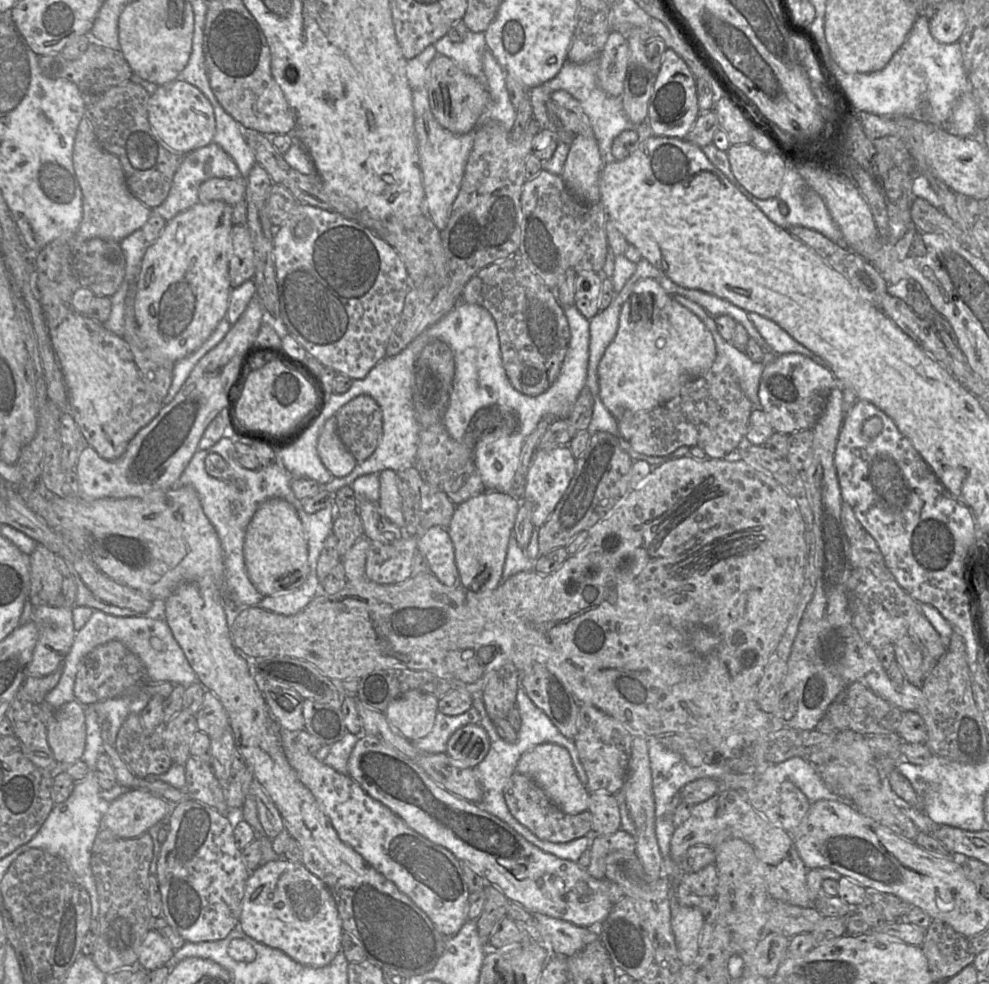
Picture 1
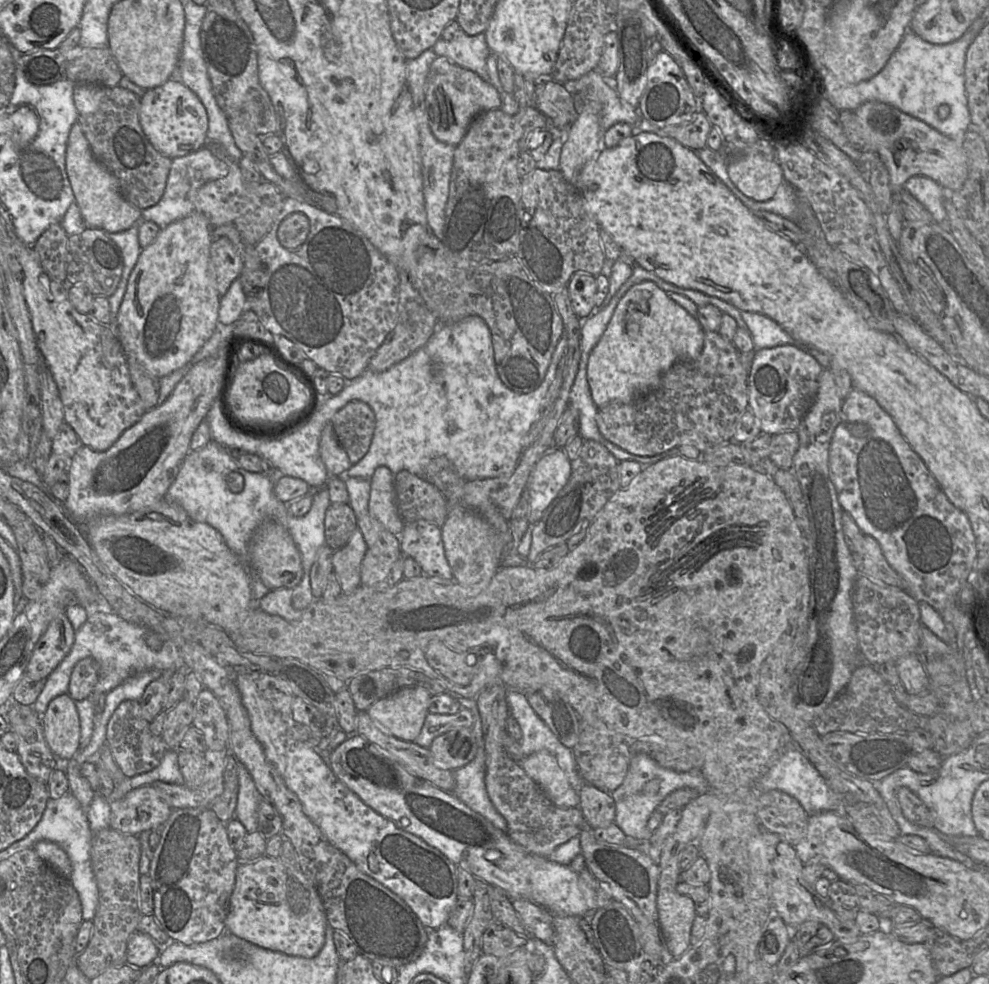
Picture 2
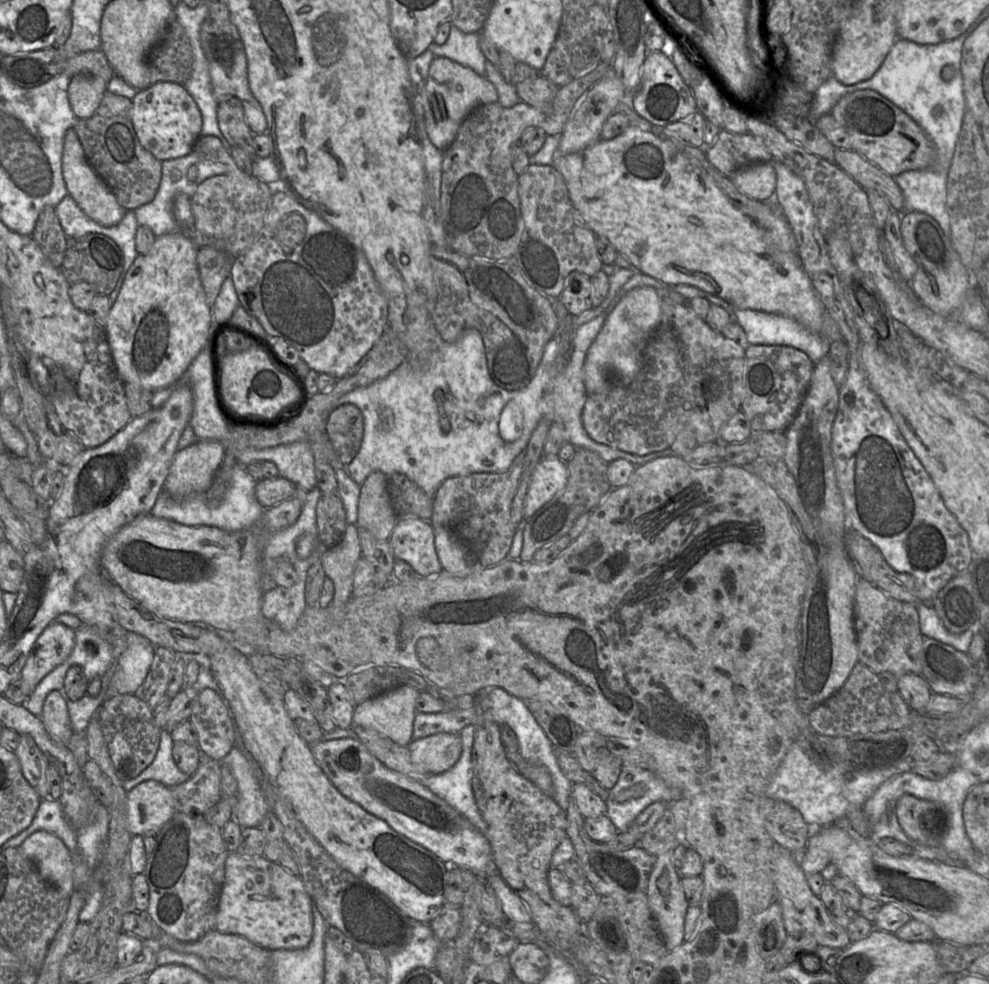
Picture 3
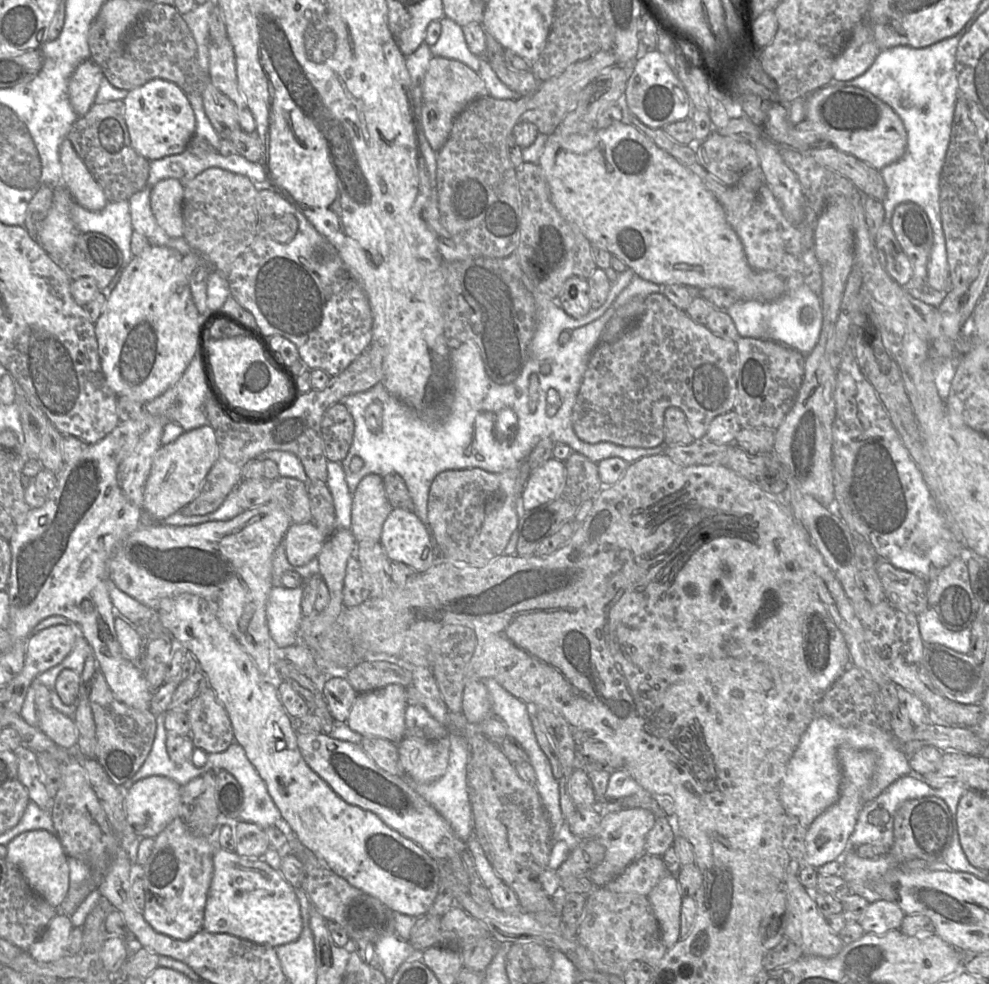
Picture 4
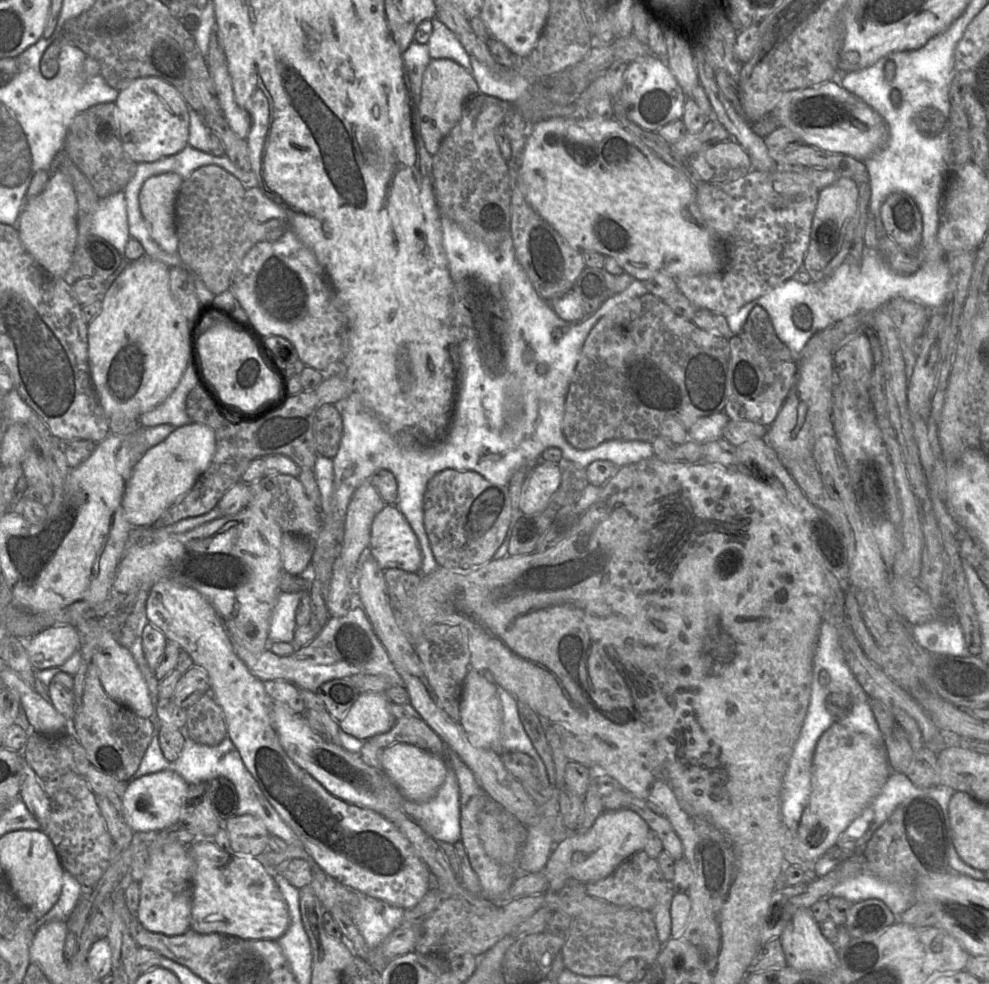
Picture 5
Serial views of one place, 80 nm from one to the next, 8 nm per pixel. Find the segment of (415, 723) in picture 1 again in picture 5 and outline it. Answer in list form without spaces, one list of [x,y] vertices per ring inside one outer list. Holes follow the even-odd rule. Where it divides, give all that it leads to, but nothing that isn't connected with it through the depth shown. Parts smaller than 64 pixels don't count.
[[[384,692],[359,694],[339,722],[339,729],[361,741],[389,731],[396,718],[390,713],[388,704]]]

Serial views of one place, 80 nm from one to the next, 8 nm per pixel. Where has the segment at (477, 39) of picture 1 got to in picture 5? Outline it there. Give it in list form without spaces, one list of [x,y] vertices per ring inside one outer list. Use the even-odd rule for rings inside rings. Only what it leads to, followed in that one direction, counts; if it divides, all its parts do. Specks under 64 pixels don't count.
[[[436,18],[432,19],[432,33],[427,45],[431,59],[451,59],[471,73],[471,56],[458,36]]]

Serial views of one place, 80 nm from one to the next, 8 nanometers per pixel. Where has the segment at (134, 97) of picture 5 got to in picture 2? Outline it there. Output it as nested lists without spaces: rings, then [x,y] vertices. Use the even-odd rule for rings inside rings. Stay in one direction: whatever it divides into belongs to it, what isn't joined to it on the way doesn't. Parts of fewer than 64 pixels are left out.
[[[178,78],[145,92],[141,97],[139,120],[155,149],[171,159],[191,154],[208,143],[207,111],[198,96]]]

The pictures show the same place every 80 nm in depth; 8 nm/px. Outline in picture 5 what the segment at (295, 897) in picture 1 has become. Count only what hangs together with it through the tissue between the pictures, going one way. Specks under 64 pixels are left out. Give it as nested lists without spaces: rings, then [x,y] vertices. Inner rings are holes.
[[[196,840],[189,845],[189,851],[194,861],[191,930],[273,941],[287,931],[290,922],[287,904],[273,875],[256,857],[223,851],[213,840]]]

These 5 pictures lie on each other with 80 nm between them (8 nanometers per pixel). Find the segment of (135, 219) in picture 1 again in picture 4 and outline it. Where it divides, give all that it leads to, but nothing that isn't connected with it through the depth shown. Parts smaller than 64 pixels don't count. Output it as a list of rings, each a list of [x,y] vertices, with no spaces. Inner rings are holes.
[[[68,138],[60,146],[60,162],[63,184],[79,205],[90,211],[100,211],[109,203]]]

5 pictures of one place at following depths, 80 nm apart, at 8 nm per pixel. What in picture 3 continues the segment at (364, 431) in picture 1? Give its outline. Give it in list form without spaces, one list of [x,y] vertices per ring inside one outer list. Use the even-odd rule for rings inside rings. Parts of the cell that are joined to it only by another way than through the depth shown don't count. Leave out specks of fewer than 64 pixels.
[[[353,404],[334,408],[326,420],[327,436],[343,465],[349,464],[357,455],[364,434],[361,411]]]

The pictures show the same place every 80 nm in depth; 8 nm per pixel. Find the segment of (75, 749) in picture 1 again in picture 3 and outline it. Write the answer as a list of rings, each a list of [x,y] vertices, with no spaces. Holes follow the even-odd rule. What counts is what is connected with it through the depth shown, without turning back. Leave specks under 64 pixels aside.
[[[52,691],[45,698],[41,721],[53,741],[66,746],[74,734],[68,713],[67,698],[60,691]]]

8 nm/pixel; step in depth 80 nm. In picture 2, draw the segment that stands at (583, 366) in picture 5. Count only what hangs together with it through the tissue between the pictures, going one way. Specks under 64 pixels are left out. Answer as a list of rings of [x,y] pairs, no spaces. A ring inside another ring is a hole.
[[[705,331],[704,345],[700,356],[694,361],[677,362],[669,368],[660,378],[655,387],[641,394],[631,402],[613,402],[604,407],[598,407],[596,414],[596,424],[603,438],[613,445],[637,456],[654,456],[669,450],[678,448],[680,445],[688,444],[696,447],[703,452],[710,447],[732,442],[736,425],[745,411],[748,410],[748,392],[747,392],[747,371],[740,360],[740,351],[732,342],[724,339],[719,333]]]

